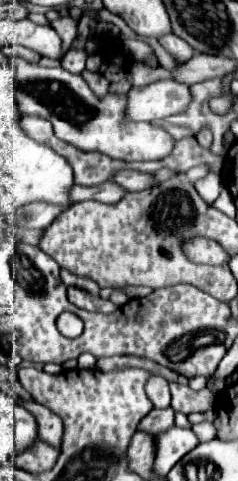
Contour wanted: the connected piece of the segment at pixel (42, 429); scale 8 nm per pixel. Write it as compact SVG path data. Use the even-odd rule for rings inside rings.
M18 399L18 401L22 403L22 407L26 407L26 409L28 409L28 413L32 413L32 415L36 417L36 423L38 423L38 437L40 437L44 443L50 443L50 445L60 447L62 431L64 431L64 427L62 427L62 419L60 419L60 417L56 417L56 415L54 415L52 411L48 411L46 407L38 405L36 401L22 401L22 399Z

